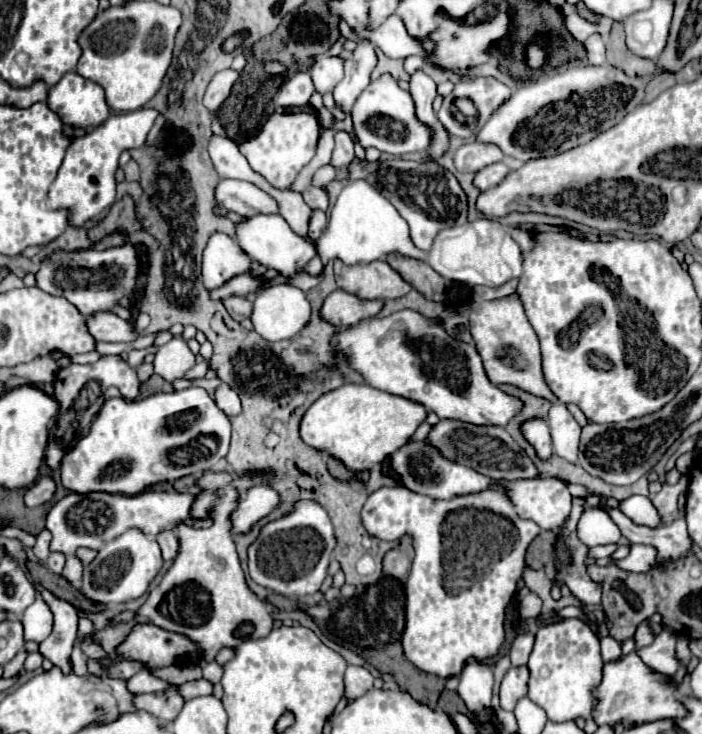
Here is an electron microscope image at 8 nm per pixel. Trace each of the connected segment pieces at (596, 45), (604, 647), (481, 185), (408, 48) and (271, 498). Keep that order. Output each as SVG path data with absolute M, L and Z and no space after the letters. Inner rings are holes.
M593 35L585 41L585 49L587 49L587 55L589 55L589 61L591 65L603 65L607 59L605 59L605 43L599 35Z
M601 637L601 655L605 661L613 661L621 657L621 645L613 637Z
M493 163L493 165L487 165L483 167L481 171L475 173L475 179L473 179L473 185L481 191L497 185L505 175L509 173L509 167L505 163Z
M389 15L379 27L375 27L375 31L371 31L371 43L375 43L387 57L425 57L423 47L419 41L409 37L403 21L397 15Z
M269 485L249 487L247 491L239 493L237 509L229 515L231 533L233 535L249 533L257 521L271 515L279 505L281 505L281 497L273 487Z

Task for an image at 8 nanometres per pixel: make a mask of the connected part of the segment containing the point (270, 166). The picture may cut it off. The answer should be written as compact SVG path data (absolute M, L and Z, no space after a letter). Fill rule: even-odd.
M299 111L299 113L283 113L283 115L271 115L263 127L259 127L259 133L251 135L251 139L243 139L243 145L239 145L239 151L247 157L253 171L263 175L273 187L277 189L289 189L295 177L301 173L305 165L313 159L317 151L319 141L319 125L315 115Z

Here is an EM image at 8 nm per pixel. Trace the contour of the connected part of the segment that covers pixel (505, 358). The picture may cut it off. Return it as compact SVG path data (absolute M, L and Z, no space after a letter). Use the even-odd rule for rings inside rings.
M511 293L507 297L481 301L481 303L471 301L467 305L467 309L469 309L469 319L471 319L471 335L473 335L479 355L483 359L483 367L485 367L491 383L495 383L495 385L509 383L531 395L557 403L559 399L555 399L553 391L547 387L547 383L543 379L539 341L523 311L523 303L521 303L519 295Z

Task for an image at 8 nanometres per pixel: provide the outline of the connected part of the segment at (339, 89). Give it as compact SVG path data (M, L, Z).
M365 39L359 41L359 45L355 49L355 59L345 63L345 77L333 91L335 103L341 105L341 109L345 113L351 111L355 99L369 85L369 75L371 75L375 63L377 63L377 57L375 57L373 45Z

